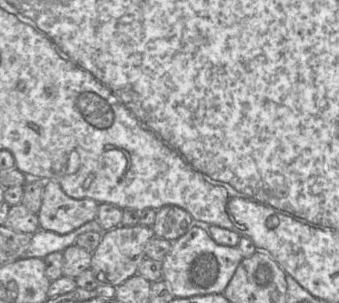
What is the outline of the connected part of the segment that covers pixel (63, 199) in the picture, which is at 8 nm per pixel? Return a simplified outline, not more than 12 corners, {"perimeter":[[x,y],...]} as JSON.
{"perimeter":[[45,181],[39,228],[67,234],[97,218],[99,203]]}

